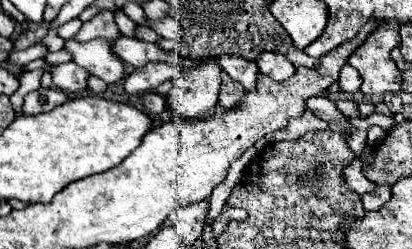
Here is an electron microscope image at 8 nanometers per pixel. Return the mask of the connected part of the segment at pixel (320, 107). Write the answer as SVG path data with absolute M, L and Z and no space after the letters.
M317 96L317 98L307 98L305 100L305 108L311 110L315 116L319 116L325 122L335 122L335 124L343 124L343 128L351 130L351 126L345 122L343 114L335 108L335 104L325 98L325 96Z

